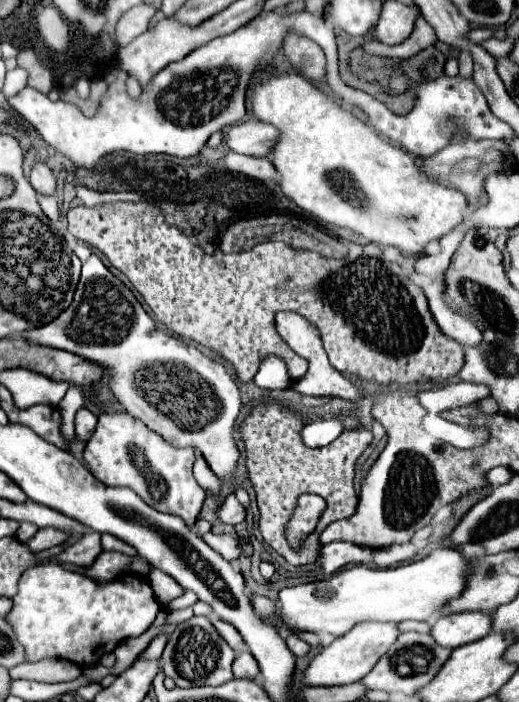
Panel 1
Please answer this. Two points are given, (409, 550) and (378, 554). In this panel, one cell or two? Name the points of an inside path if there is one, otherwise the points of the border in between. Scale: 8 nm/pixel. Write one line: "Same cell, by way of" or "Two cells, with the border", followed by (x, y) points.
Same cell, by way of (393, 556)

